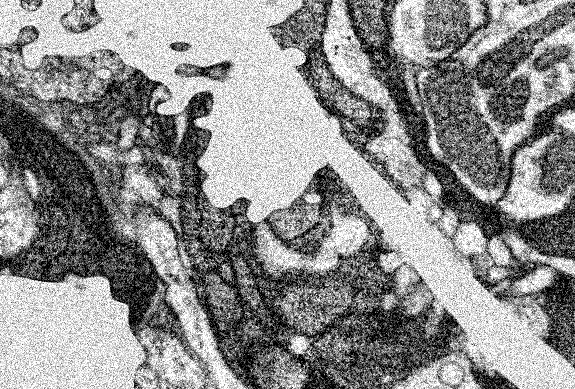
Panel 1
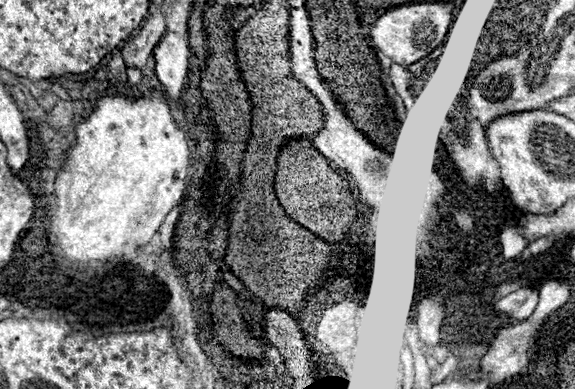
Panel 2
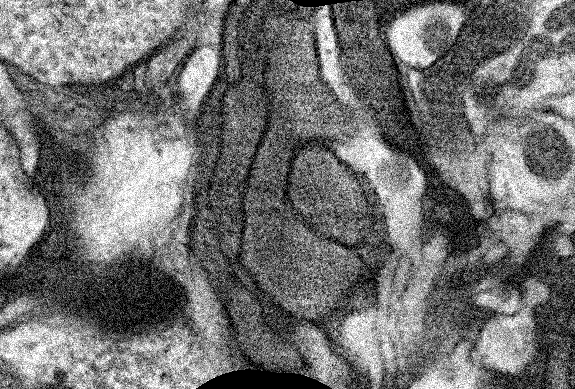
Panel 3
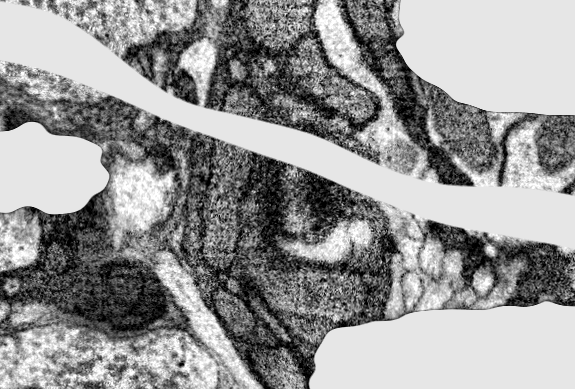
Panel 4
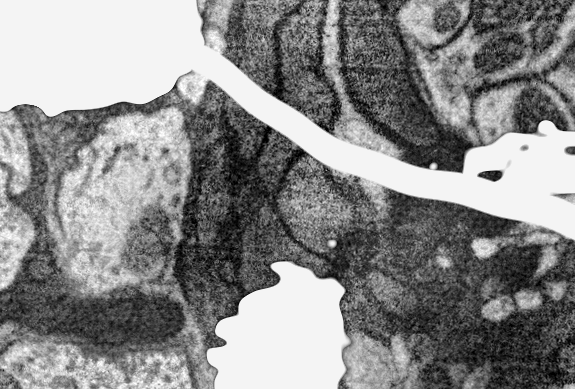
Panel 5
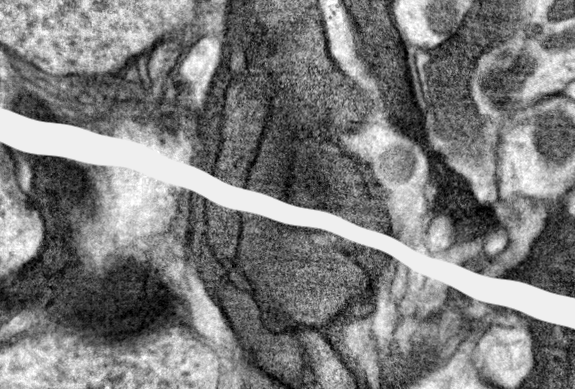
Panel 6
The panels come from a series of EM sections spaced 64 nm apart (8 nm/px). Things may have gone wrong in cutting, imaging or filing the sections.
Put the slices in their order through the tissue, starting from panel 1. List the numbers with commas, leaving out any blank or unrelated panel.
1, 4, 6, 3, 2, 5

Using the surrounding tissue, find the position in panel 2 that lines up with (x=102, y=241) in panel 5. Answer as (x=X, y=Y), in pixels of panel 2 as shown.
(x=95, y=218)

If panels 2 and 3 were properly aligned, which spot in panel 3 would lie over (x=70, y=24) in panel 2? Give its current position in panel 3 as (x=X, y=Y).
(x=94, y=31)

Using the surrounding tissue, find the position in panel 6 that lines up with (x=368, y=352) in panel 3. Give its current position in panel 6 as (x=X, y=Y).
(x=366, y=359)

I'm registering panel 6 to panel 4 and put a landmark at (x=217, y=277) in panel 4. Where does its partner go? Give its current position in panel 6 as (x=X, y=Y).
(x=221, y=265)

